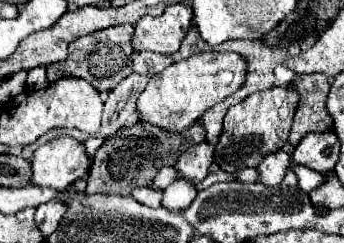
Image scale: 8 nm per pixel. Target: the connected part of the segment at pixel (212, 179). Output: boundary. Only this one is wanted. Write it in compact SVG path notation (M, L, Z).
M218 171L218 173L212 173L208 175L202 183L196 183L196 191L202 191L202 189L208 189L212 183L220 183L220 181L236 181L234 175L230 173L224 173L224 171Z

